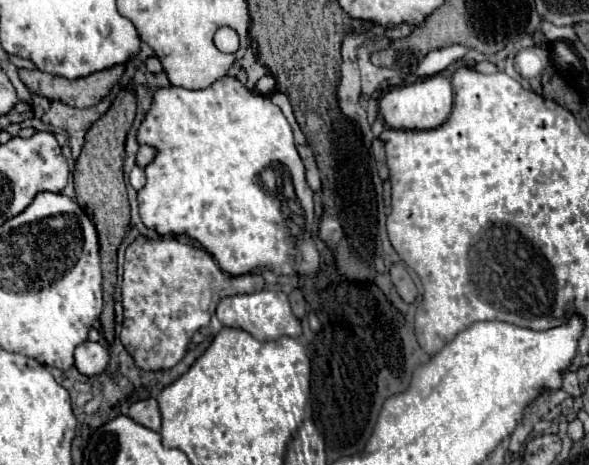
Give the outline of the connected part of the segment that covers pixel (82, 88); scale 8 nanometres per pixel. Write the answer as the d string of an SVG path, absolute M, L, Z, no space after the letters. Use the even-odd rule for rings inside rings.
M115 65L111 69L71 81L71 79L57 77L39 69L35 71L19 69L19 77L31 93L37 93L47 99L55 99L55 101L61 101L65 105L79 107L79 109L101 103L111 93L113 85L119 83L123 73L125 73L125 67Z

